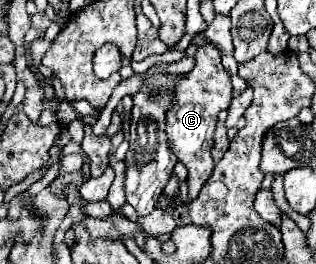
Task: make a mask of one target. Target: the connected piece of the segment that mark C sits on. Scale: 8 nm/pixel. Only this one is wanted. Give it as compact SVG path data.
M198 47L196 65L190 73L184 73L174 91L172 107L166 111L166 135L168 143L178 157L180 163L188 169L188 195L190 199L196 199L202 185L210 177L214 169L214 161L210 155L212 141L214 141L214 129L216 129L216 115L222 109L228 109L232 103L232 85L230 75L220 63L220 53L214 47Z

